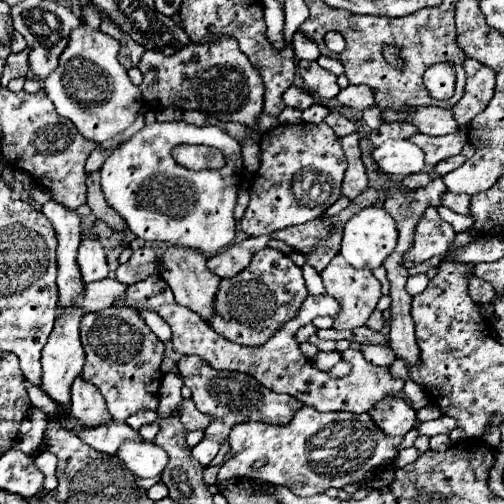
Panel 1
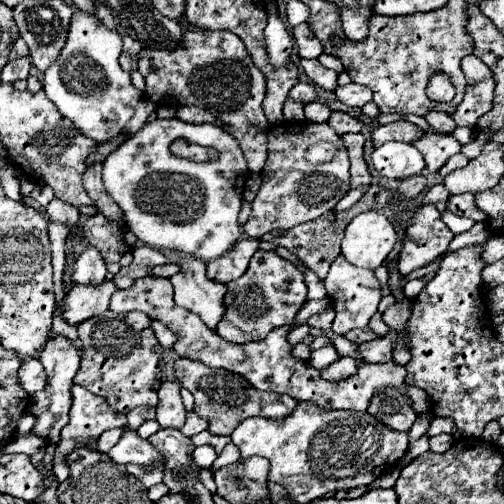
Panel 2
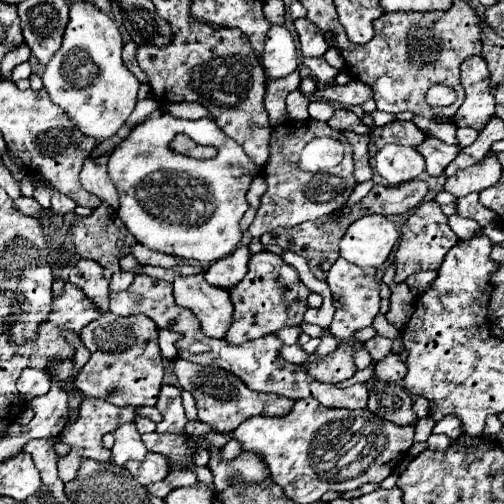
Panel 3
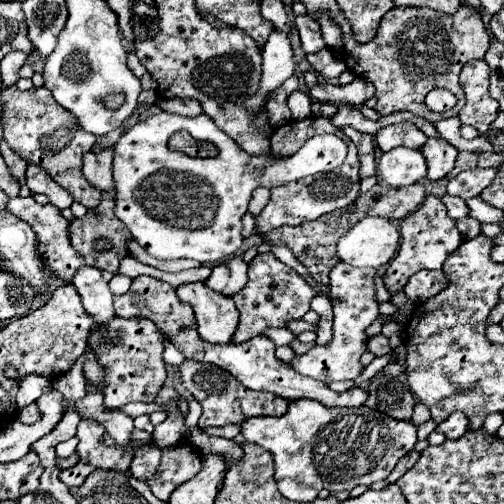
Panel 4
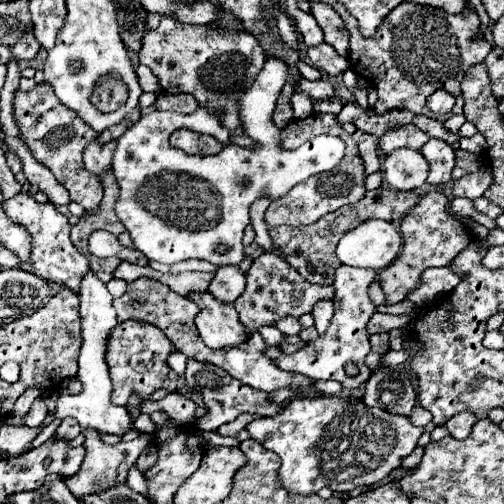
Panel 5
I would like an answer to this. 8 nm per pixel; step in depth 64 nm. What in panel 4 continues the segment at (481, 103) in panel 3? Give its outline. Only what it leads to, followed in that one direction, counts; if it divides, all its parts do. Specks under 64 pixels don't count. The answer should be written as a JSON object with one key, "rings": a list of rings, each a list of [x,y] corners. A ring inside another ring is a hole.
{"rings":[[[470,60],[464,64],[460,86],[466,94],[466,106],[458,114],[460,122],[486,134],[490,130],[490,122],[498,114],[498,102],[488,92],[488,64],[484,60]]]}

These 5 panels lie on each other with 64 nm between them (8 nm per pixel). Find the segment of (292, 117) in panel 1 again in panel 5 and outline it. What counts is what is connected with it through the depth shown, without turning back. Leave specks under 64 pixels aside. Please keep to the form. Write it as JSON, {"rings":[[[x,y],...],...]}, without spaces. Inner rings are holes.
{"rings":[[[296,90],[292,94],[290,104],[292,104],[292,110],[294,110],[294,118],[296,120],[308,118],[312,114],[312,100],[308,96],[304,96],[304,92],[300,92],[300,90]]]}

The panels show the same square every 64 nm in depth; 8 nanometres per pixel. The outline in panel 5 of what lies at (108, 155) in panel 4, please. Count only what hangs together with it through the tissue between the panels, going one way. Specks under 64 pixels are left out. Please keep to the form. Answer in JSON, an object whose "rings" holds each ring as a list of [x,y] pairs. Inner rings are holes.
{"rings":[[[94,140],[92,144],[88,144],[84,150],[84,166],[88,168],[88,172],[92,172],[96,178],[102,178],[102,174],[110,172],[114,148],[116,148],[116,142],[108,142],[108,144],[100,146]]]}

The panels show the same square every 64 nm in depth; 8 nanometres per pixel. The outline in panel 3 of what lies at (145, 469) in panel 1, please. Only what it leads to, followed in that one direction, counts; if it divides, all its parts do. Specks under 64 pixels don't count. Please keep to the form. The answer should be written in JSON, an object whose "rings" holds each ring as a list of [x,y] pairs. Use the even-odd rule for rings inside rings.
{"rings":[[[132,422],[116,428],[114,436],[116,436],[116,444],[110,450],[114,464],[124,466],[128,460],[142,462],[150,454],[148,448],[144,446],[144,442],[142,442],[136,426]]]}

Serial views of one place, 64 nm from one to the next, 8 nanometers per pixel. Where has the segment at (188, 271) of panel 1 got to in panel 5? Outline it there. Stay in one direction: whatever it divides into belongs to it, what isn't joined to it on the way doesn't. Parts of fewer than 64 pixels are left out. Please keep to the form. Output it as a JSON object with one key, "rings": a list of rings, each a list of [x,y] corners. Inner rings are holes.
{"rings":[[[196,292],[188,298],[200,306],[196,328],[208,348],[230,348],[248,340],[234,304],[220,304],[210,292]]]}

